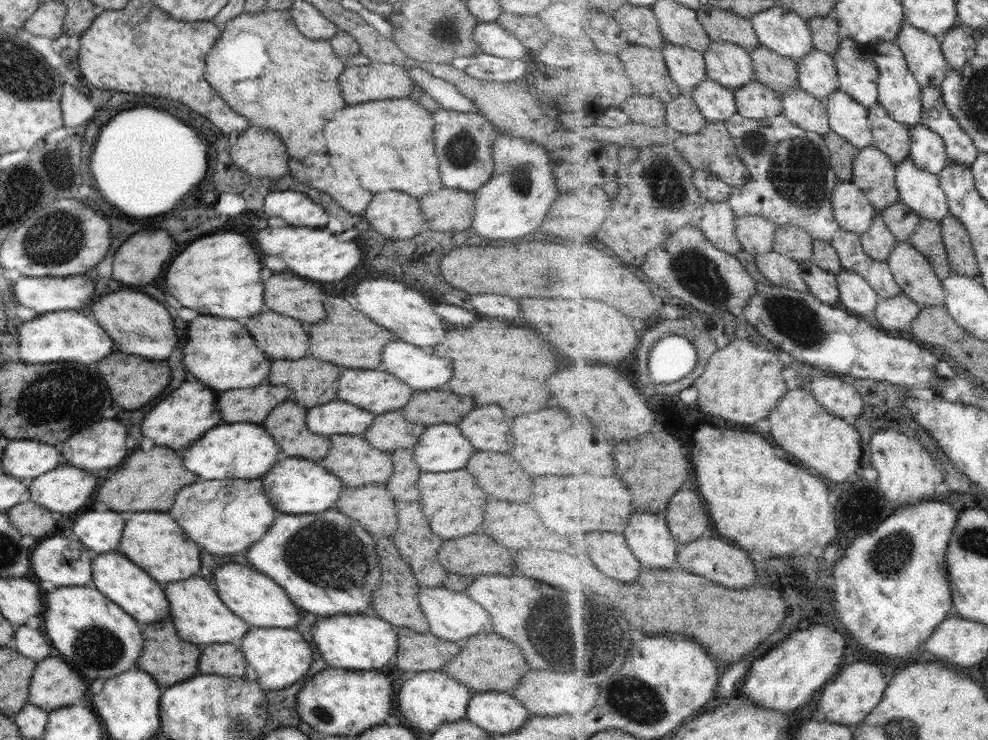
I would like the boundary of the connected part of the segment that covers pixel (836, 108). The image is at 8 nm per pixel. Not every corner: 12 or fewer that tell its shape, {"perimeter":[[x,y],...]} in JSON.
{"perimeter":[[839,90],[826,101],[832,130],[871,147],[870,109]]}

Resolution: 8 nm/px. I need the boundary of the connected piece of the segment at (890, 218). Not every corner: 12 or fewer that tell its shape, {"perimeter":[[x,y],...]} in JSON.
{"perimeter":[[900,201],[881,211],[899,241],[917,230],[920,217]]}

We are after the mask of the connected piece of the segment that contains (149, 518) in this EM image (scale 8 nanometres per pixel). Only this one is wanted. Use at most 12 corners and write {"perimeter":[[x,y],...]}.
{"perimeter":[[135,512],[117,548],[153,580],[199,568],[197,546],[167,514]]}

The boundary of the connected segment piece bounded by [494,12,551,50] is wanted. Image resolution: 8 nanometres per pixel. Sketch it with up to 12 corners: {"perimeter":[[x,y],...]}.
{"perimeter":[[502,12],[494,22],[524,48],[541,48],[547,26],[530,15]]}

